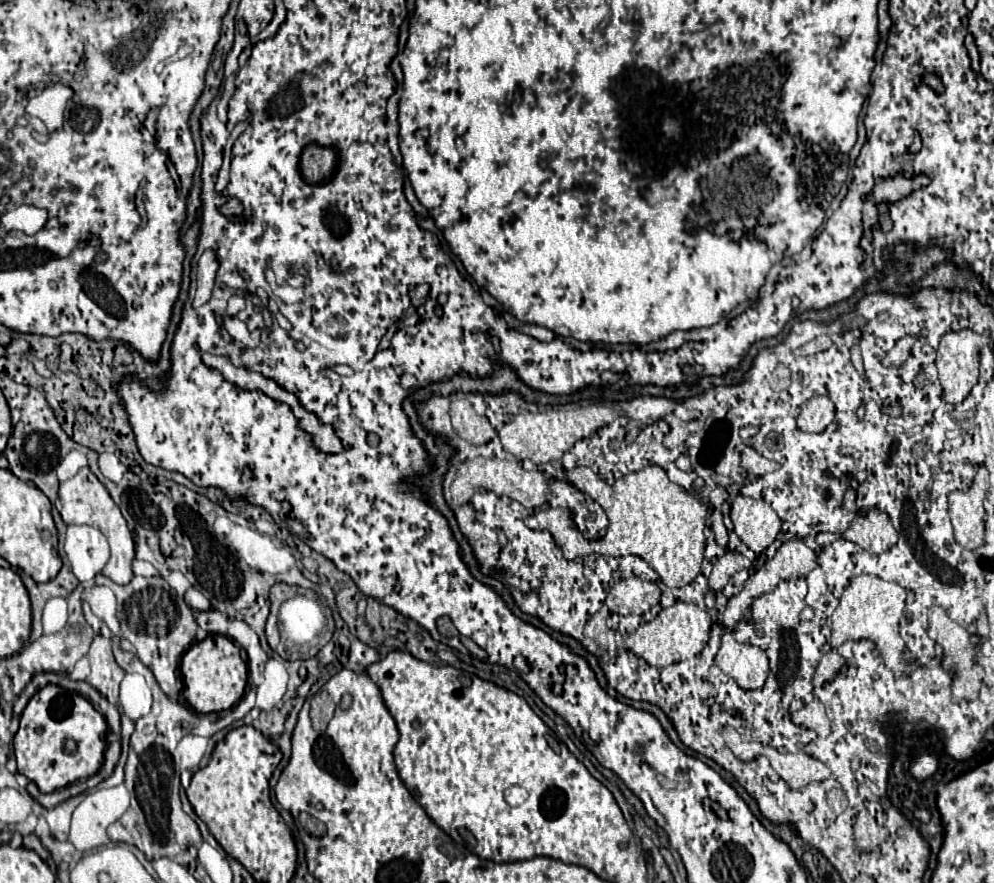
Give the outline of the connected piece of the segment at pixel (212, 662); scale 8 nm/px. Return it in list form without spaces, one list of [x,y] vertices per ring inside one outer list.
[[[207,635],[203,641],[193,643],[183,655],[181,675],[185,681],[183,695],[187,703],[201,715],[233,709],[241,701],[247,687],[247,665],[241,659],[239,647],[223,635]]]

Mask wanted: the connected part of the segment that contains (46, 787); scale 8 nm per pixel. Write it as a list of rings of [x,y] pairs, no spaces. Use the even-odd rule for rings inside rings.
[[[47,685],[31,697],[23,715],[21,727],[13,739],[13,751],[19,773],[33,781],[41,793],[67,787],[69,783],[83,781],[95,775],[103,765],[107,723],[93,705],[75,691]]]

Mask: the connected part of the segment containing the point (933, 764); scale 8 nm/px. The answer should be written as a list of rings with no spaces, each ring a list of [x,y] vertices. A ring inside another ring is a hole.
[[[921,751],[917,755],[917,759],[913,759],[911,763],[911,775],[919,781],[931,777],[937,771],[937,757],[935,755],[927,755],[925,751]]]

